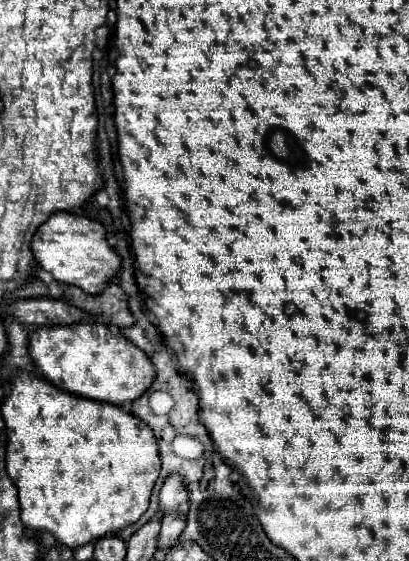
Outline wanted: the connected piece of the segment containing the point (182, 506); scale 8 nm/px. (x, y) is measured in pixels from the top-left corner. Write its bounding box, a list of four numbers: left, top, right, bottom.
[160,474,188,514]

